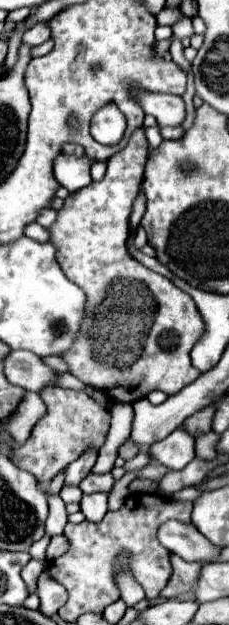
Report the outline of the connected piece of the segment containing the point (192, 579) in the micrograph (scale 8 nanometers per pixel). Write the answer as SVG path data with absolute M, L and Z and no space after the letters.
M175 554L171 556L171 564L173 564L173 576L171 576L171 580L167 582L167 586L163 588L161 596L163 596L163 598L175 598L177 594L193 592L197 580L199 580L199 574L201 574L203 564L185 562L183 558L179 558L179 556L175 556Z

